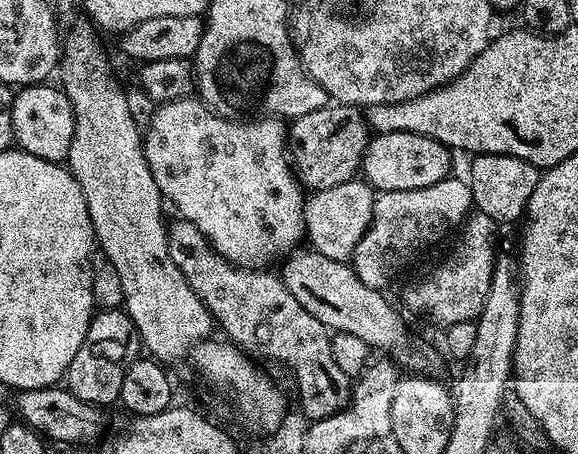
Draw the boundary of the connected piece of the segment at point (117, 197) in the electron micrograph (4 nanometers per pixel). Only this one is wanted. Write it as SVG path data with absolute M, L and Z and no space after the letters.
M84 21L75 23L69 34L67 30L64 35L59 63L59 86L65 91L67 100L71 100L75 116L75 132L71 140L67 168L75 176L85 197L96 245L100 253L101 250L105 253L102 255L113 265L115 272L119 272L119 284L123 284L125 297L125 313L141 333L144 349L156 361L170 364L169 362L179 361L184 354L186 357L198 342L206 341L212 335L209 333L215 330L215 319L201 297L191 288L191 284L187 284L183 272L175 268L175 260L171 260L167 218L161 215L163 195L159 184L155 184L155 176L151 176L151 168L145 159L142 131L131 120L125 91L113 75L113 66L109 63L109 54L105 51L104 44L101 43L102 35L98 27L92 21Z

